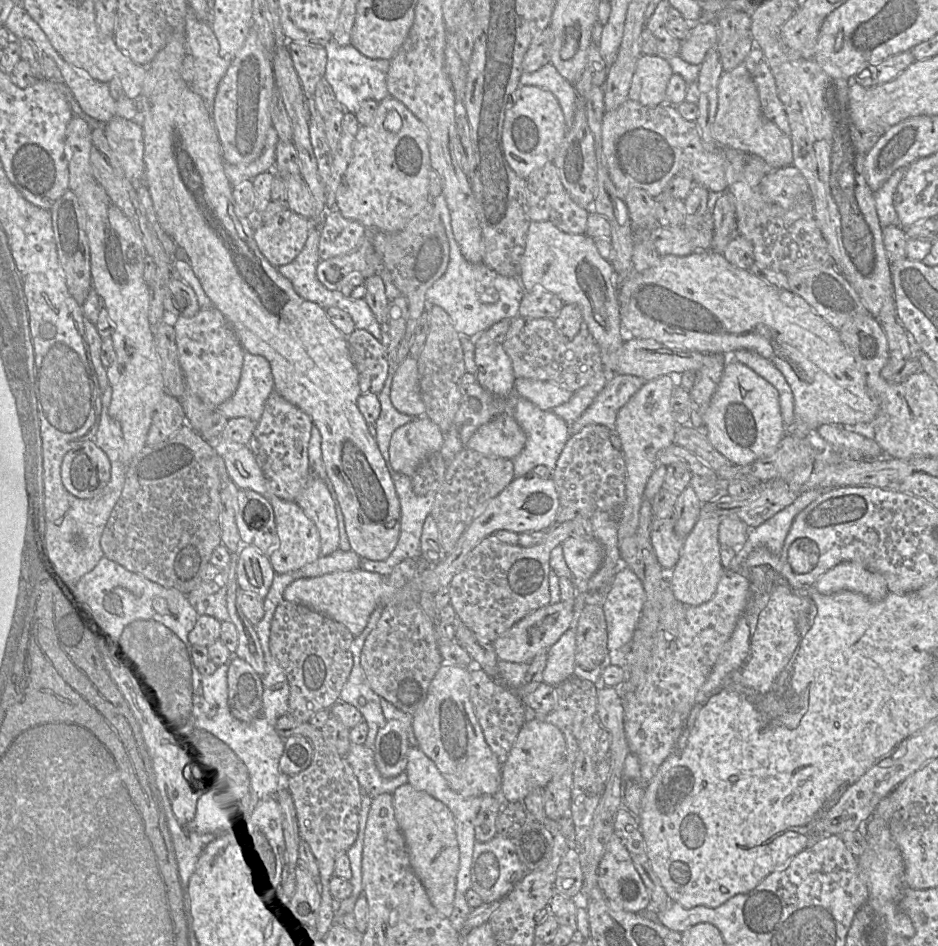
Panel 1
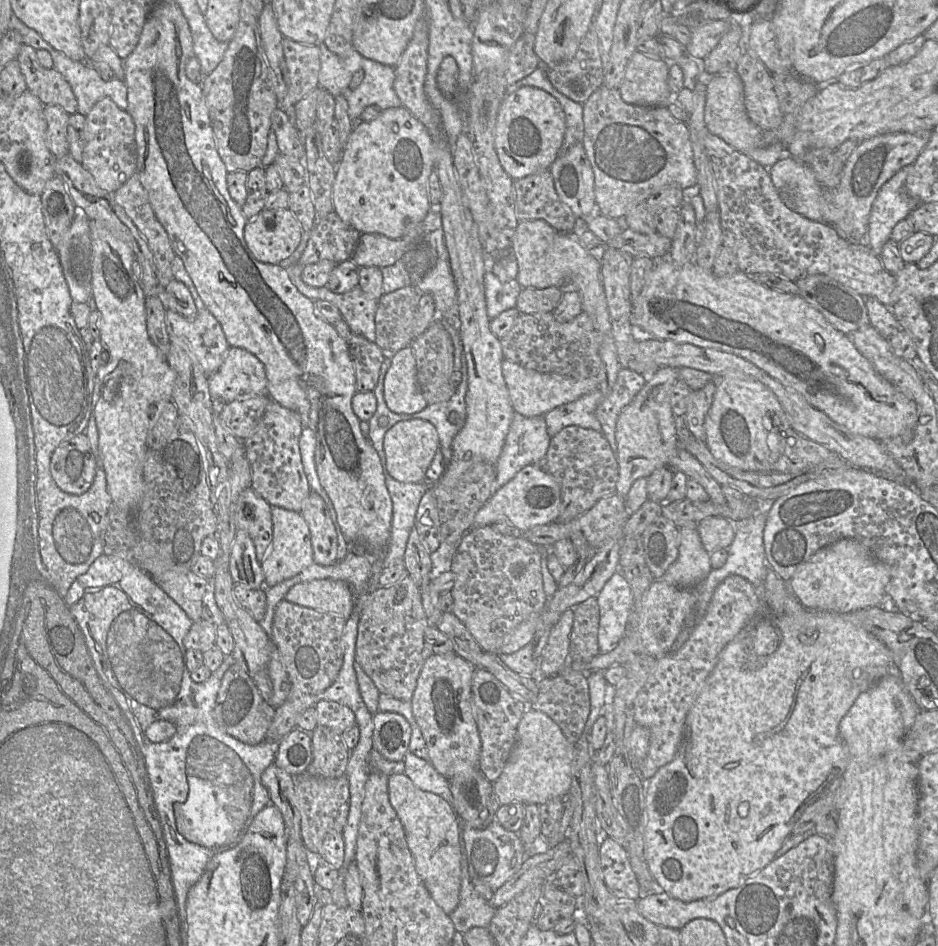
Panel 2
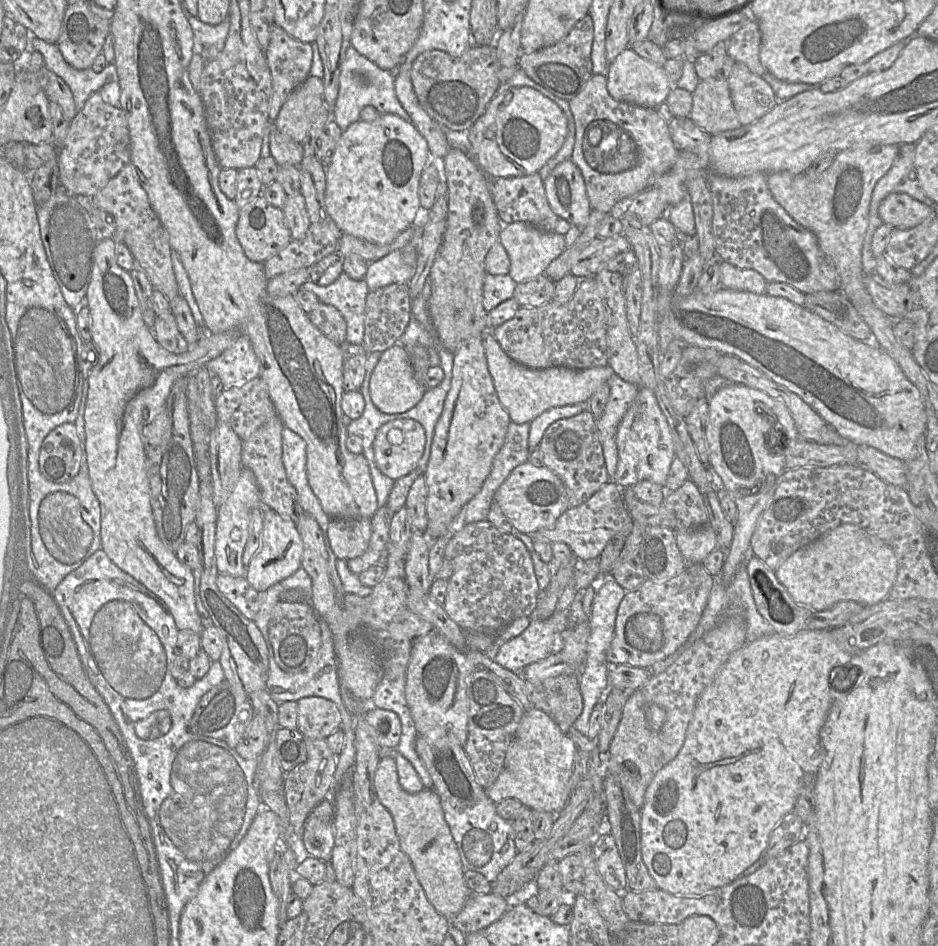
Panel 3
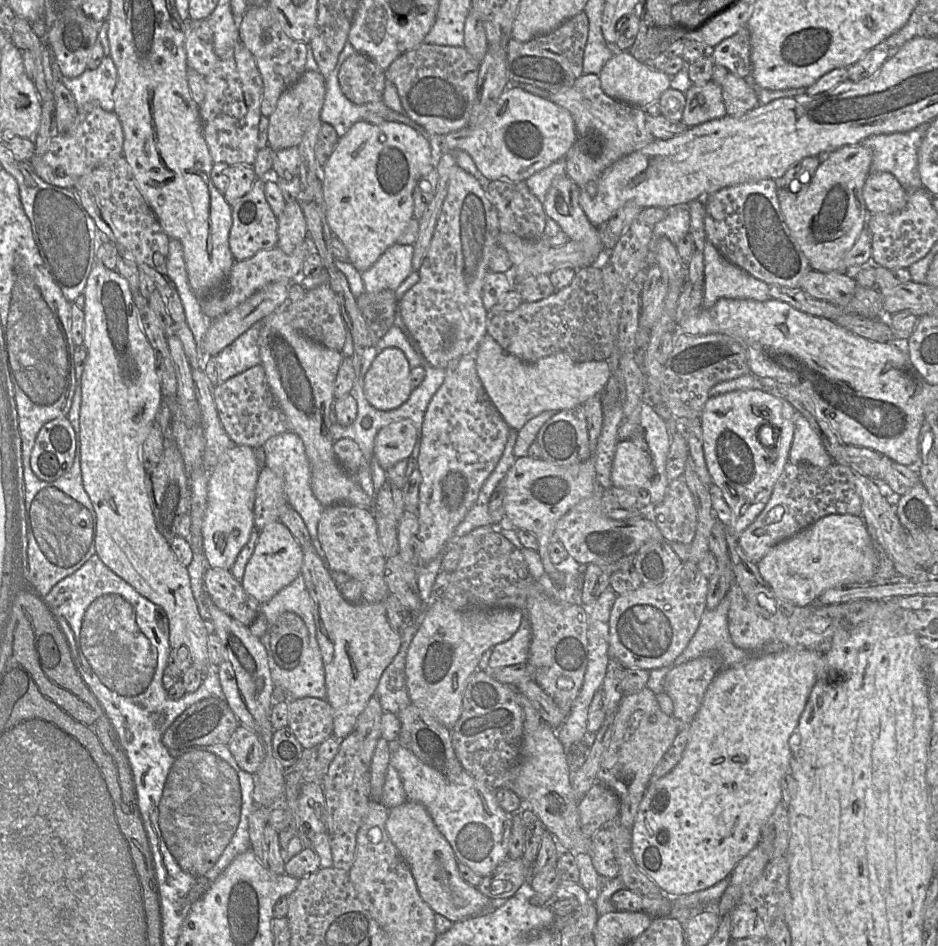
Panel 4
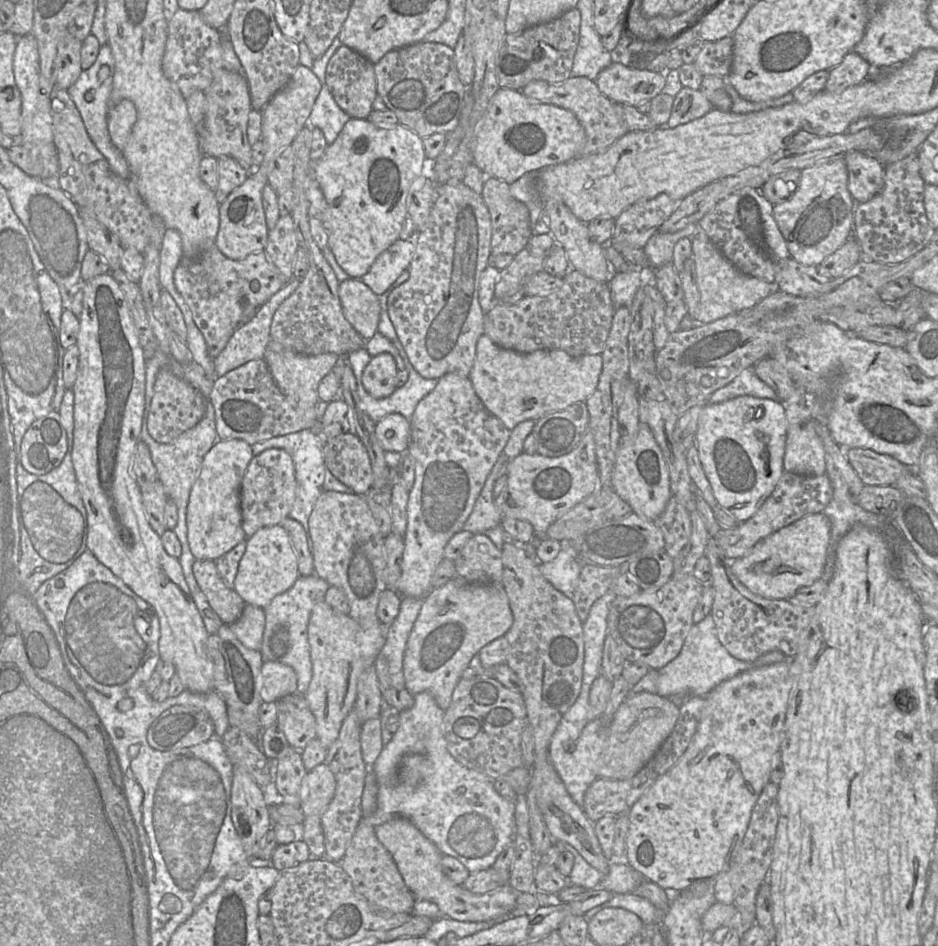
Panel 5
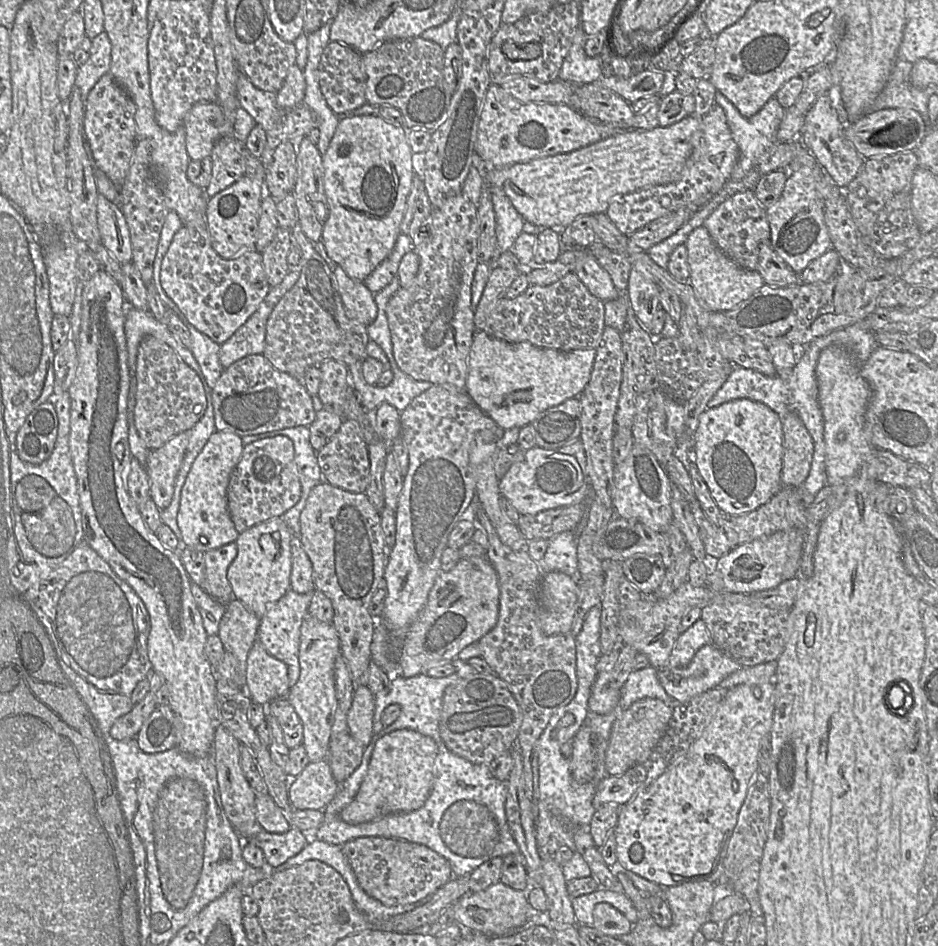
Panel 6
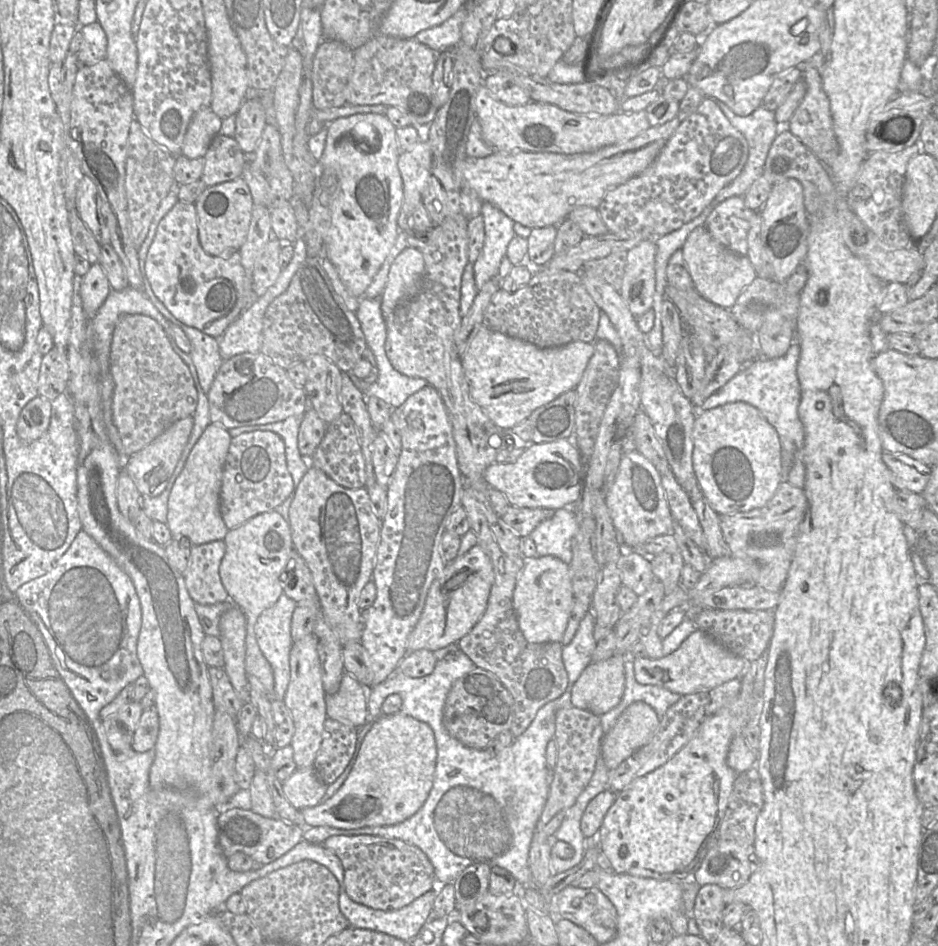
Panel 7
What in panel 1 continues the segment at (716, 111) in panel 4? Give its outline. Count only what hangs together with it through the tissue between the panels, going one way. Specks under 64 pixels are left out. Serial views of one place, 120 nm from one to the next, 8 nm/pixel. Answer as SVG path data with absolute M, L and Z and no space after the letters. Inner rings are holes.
M744 63L724 72L719 80L718 107L712 135L720 147L756 155L773 169L783 168L793 162L791 139L762 114L757 87Z

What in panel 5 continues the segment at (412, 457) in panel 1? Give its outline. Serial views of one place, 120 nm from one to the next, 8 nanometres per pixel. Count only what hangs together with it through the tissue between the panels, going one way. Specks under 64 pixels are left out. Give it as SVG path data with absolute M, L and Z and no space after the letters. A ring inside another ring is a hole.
M391 413L375 425L375 434L382 449L404 454L410 441L410 423L403 415Z

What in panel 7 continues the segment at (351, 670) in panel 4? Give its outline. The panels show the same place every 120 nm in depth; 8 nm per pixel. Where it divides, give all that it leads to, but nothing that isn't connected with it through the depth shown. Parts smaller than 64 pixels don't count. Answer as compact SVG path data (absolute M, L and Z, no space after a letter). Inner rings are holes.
M312 633L294 642L289 654L289 665L290 679L283 702L294 723L294 734L290 743L293 748L293 758L297 768L305 768L314 763L322 742L324 721L327 718L326 693L323 688L317 652L317 639Z

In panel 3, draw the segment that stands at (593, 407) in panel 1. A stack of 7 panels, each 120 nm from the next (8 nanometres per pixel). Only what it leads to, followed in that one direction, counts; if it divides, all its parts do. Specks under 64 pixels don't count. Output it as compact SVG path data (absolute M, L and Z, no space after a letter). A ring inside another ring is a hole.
M615 373L607 383L610 387L610 395L604 411L597 421L597 427L607 473L610 481L613 482L618 462L616 432L624 414L634 402L640 387L624 381Z

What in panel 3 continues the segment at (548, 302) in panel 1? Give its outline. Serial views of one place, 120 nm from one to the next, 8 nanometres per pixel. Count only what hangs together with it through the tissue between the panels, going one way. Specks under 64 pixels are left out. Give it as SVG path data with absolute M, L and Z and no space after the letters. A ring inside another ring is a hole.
M541 274L528 282L518 283L513 297L522 307L538 307L552 301L554 290L555 282Z

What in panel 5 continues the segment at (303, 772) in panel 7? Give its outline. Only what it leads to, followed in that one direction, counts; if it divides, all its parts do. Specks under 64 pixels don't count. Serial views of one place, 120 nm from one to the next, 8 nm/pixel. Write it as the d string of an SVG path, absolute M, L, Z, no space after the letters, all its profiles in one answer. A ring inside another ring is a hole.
M325 763L308 771L302 780L299 808L304 814L303 841L314 859L325 856L321 818L334 796L335 788L335 777Z

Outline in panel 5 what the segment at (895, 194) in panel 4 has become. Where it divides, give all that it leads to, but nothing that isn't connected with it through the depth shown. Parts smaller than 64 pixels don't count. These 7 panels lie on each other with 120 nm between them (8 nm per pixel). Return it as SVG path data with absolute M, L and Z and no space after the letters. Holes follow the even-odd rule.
M859 150L843 154L848 173L847 188L857 203L864 203L884 186L884 165L875 157Z

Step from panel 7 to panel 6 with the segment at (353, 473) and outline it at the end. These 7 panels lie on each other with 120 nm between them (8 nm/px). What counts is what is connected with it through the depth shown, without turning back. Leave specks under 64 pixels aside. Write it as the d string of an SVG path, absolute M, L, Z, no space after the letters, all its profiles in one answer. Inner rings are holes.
M344 419L338 431L317 452L317 461L324 481L353 493L364 493L369 482L370 461L367 444L358 425Z

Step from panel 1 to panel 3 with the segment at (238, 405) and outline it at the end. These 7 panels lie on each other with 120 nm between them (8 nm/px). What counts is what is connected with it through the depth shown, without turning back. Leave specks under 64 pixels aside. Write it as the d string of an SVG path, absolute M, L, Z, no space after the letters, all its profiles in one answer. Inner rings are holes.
M246 335L238 336L228 349L206 367L210 374L220 378L224 389L242 386L260 377L260 363Z

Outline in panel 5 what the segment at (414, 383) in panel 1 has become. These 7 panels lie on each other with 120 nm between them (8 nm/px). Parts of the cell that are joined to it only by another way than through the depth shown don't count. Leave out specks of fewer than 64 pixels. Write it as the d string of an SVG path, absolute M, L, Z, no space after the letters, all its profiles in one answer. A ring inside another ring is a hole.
M381 353L371 357L362 375L364 388L377 399L390 396L397 388L397 371L396 361L391 354Z

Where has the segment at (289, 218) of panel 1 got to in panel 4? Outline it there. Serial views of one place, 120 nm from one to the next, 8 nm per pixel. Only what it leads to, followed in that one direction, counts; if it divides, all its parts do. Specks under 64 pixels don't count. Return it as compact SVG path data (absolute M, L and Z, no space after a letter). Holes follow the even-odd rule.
M256 178L250 191L231 207L232 225L229 232L229 249L235 261L244 261L257 252L277 246L278 218L274 215L264 195L265 178Z

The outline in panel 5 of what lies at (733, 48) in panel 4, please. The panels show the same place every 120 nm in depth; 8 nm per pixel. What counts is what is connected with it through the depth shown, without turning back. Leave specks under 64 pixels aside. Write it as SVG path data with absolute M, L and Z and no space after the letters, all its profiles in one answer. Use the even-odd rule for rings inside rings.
M730 35L705 42L693 63L703 76L717 75L726 78L731 70L732 61L733 38Z

